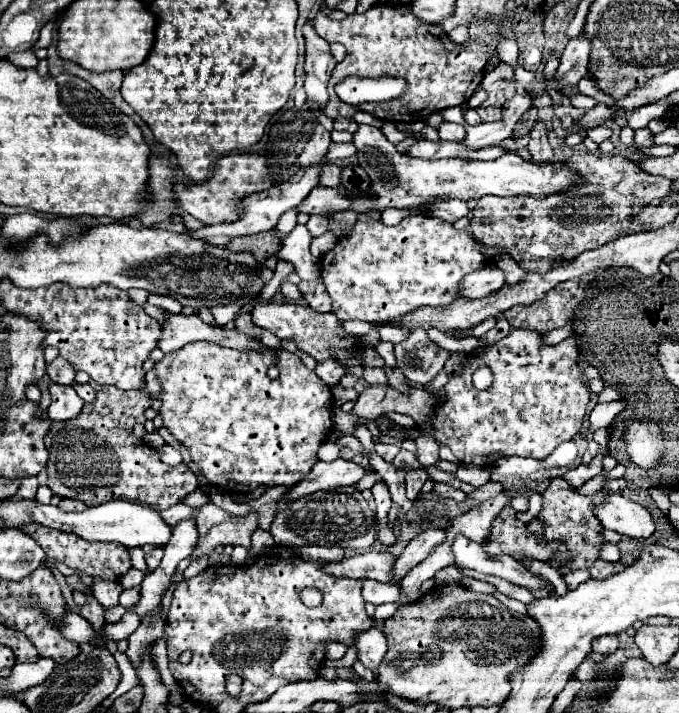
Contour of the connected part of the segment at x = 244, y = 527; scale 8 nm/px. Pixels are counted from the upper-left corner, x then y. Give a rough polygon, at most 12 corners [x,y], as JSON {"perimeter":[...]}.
{"perimeter":[[207,503],[197,513],[193,559],[217,545],[249,549],[257,513],[231,517]]}

